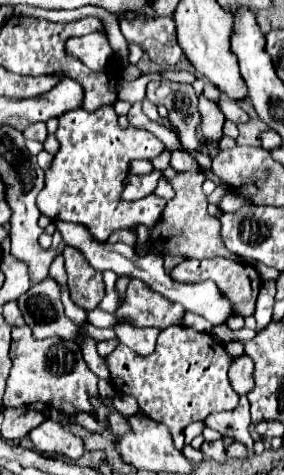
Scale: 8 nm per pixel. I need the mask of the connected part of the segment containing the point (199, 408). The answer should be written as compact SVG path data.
M169 326L163 330L157 338L155 352L149 356L137 356L123 344L107 356L115 392L133 396L147 416L163 422L177 450L183 448L183 430L187 424L197 420L203 422L213 412L237 408L239 396L227 378L233 360L235 358L225 352L225 346L211 334L197 332L191 326Z

